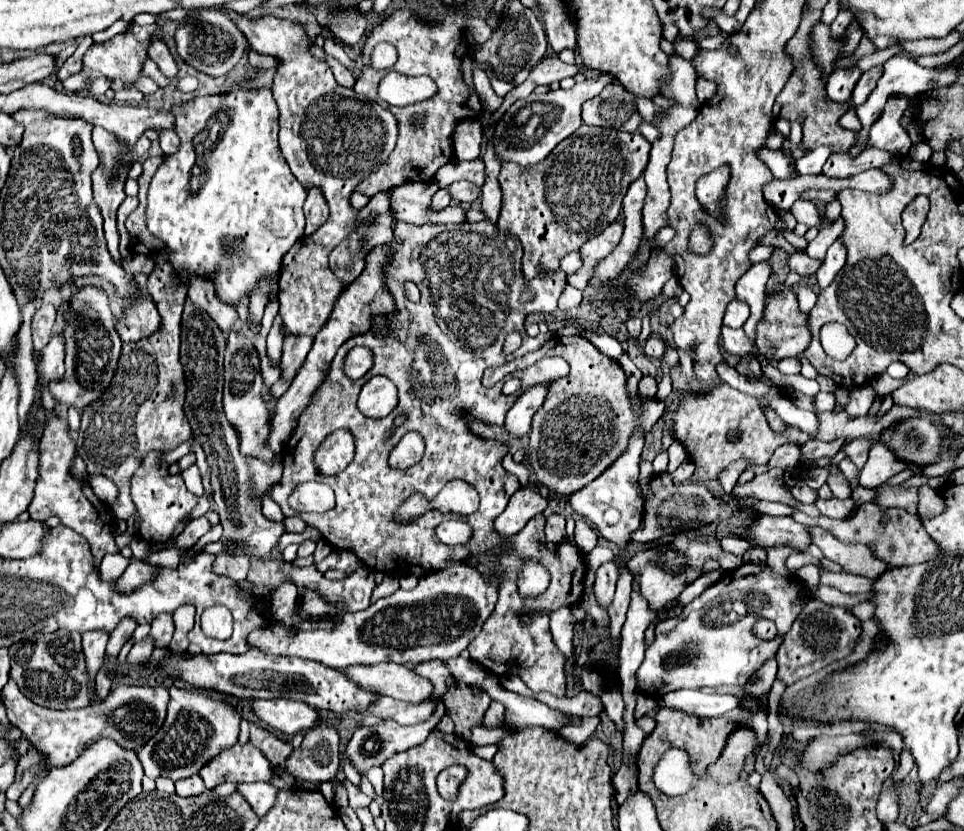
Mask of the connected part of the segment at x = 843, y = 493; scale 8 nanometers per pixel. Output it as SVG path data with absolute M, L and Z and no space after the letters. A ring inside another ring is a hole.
M843 473L829 475L827 485L831 487L831 491L833 491L833 495L835 495L837 499L849 499L849 497L851 497L851 487L849 487L849 481L845 479Z

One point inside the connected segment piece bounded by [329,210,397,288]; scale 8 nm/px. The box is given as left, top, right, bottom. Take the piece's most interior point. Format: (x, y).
(347, 260)

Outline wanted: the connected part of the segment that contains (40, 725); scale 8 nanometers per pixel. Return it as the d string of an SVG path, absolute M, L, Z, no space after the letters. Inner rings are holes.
M9 679L9 683L3 687L1 695L3 695L3 703L7 707L7 717L9 717L11 725L21 729L25 739L29 741L29 745L45 755L45 761L41 765L33 765L31 769L25 769L23 779L19 783L15 781L13 785L9 785L7 799L11 799L11 801L15 801L21 795L21 791L33 783L35 777L43 775L43 771L47 773L53 767L67 767L91 743L103 739L103 737L115 739L119 745L123 745L123 749L137 751L151 737L155 737L155 733L159 731L159 727L165 721L165 711L167 711L167 703L169 703L169 691L165 687L153 689L153 687L117 685L107 695L107 699L101 701L99 705L83 707L77 711L55 711L55 709L39 707L33 701L29 701L19 691L19 687L15 685L13 679Z

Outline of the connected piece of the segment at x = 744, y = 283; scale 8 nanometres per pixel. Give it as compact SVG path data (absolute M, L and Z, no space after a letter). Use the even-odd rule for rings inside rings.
M769 261L755 263L739 281L737 281L737 297L751 305L751 321L754 326L744 326L746 335L755 343L756 326L763 317L765 297L767 297L767 281L771 275Z

